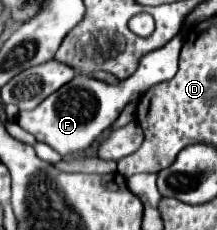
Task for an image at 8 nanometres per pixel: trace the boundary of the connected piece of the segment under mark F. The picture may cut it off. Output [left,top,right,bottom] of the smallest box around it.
[17,35,183,155]

